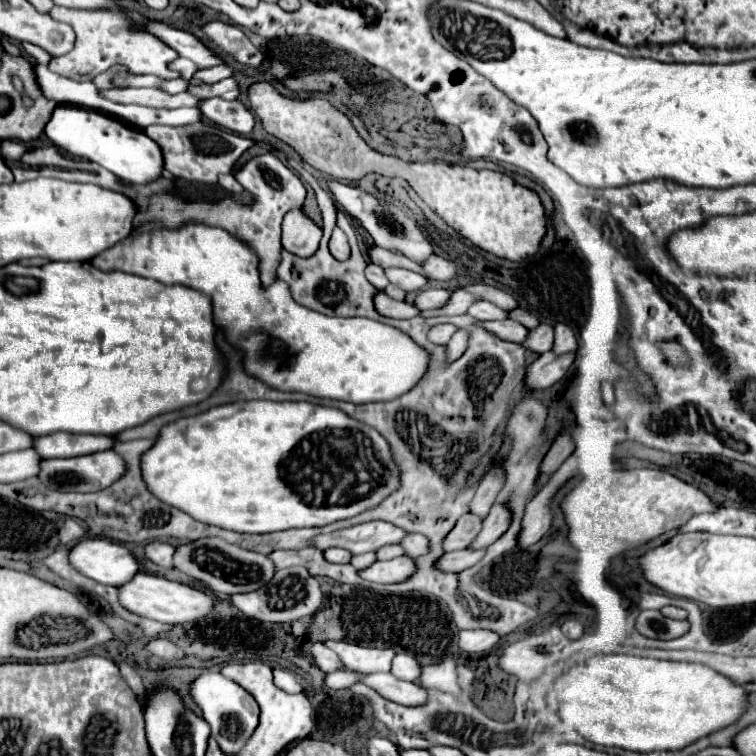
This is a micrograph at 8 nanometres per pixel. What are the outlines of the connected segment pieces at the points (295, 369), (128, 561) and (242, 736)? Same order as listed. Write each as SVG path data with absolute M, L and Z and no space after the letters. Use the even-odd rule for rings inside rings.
M184 224L180 230L130 234L92 258L92 266L104 272L120 270L152 278L170 286L184 284L206 294L212 302L214 324L222 328L226 342L242 352L246 374L280 392L302 392L352 404L394 400L408 392L428 366L428 352L392 326L370 318L330 318L314 312L300 306L280 278L262 290L256 254L224 228ZM268 338L280 338L288 344L286 358L276 362L276 358L264 356Z
M106 538L80 540L72 546L68 560L80 574L108 586L122 586L138 572L138 562L130 550Z
M206 672L198 676L190 684L190 698L200 708L202 718L210 724L216 742L226 754L236 754L244 746L244 742L250 738L254 728L258 726L260 710L258 710L256 700L236 682L224 678L220 672Z

